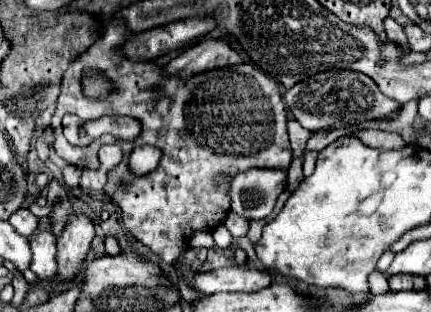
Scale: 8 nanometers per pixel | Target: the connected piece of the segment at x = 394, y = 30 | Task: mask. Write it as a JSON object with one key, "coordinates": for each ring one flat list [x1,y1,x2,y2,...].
{"coordinates":[[386,19,384,27,386,27,386,33,388,33,388,39,390,39,392,43,396,43,398,47,402,47,402,51,404,51,404,53,410,53,408,37,406,37,406,33,404,33,402,25,398,25,394,19]]}

